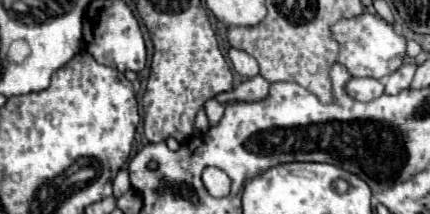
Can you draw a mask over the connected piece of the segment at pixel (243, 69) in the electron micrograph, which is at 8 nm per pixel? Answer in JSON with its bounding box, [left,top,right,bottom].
[228,49,258,77]

